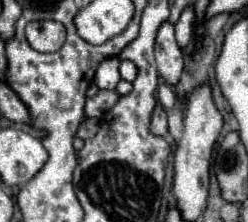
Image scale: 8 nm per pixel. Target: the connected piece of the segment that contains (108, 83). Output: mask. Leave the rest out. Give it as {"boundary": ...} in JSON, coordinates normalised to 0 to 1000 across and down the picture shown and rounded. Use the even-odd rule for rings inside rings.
{"boundary":[[[476,257],[411,275],[395,320],[387,320],[387,347],[379,347],[387,392],[395,401],[460,401],[476,383],[476,365],[484,365],[476,302],[484,302],[484,266]]]}

